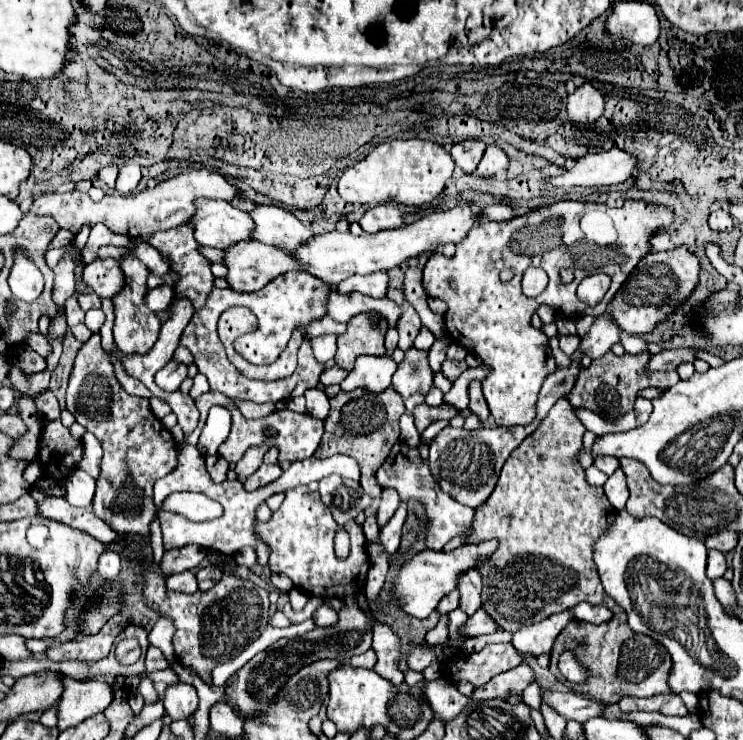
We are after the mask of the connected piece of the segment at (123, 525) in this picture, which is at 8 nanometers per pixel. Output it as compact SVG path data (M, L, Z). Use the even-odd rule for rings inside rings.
M98 333L92 335L80 347L80 351L76 355L76 363L74 363L68 393L66 393L66 407L70 413L74 411L76 423L80 423L86 431L92 431L96 435L96 439L100 441L100 445L104 449L102 471L100 471L100 479L96 481L96 495L92 501L94 513L100 519L104 519L104 523L108 523L118 535L132 533L132 535L148 537L150 523L156 517L156 507L152 501L152 487L154 487L156 479L168 475L168 471L172 471L172 467L176 467L178 443L174 441L172 433L154 417L154 413L150 411L148 399L136 399L120 387L120 383L114 375L110 355L102 349Z

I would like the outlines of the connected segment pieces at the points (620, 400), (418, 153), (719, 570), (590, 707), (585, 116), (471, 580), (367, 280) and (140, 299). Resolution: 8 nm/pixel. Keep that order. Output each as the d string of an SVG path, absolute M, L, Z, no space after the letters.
M606 353L600 359L594 359L588 369L582 369L570 395L566 397L572 407L584 407L590 409L606 419L616 419L624 415L626 411L634 409L634 399L640 389L655 387L668 389L680 379L677 371L666 371L666 373L646 373L646 361L650 359L648 353L630 355L624 353L622 357L616 357L614 353Z
M396 139L378 145L366 159L346 169L338 181L338 193L346 203L352 205L382 205L390 201L420 207L434 201L442 193L446 181L452 177L452 171L454 161L444 147L420 139Z
M708 551L708 577L718 579L726 569L726 557L720 551Z
M544 689L542 699L550 703L562 717L574 719L578 723L584 723L592 717L604 717L604 709L606 709L606 705L576 693L556 693L556 691Z
M590 83L568 95L568 117L576 123L594 123L604 113L604 97Z
M476 569L464 571L464 575L460 575L460 583L456 585L456 589L460 593L460 609L466 611L466 615L472 615L476 609L480 609L482 581Z
M376 271L372 275L352 275L348 279L344 279L342 283L338 283L336 291L338 293L364 293L370 297L386 297L386 289L388 289L388 273L386 271Z
M126 257L124 263L120 263L120 269L124 271L124 291L120 291L120 295L112 297L112 305L114 305L114 341L116 341L118 349L128 353L128 355L148 353L152 349L152 345L156 343L158 331L162 327L158 315L154 311L150 311L144 303L144 297L148 293L146 279L148 279L150 271L136 257Z

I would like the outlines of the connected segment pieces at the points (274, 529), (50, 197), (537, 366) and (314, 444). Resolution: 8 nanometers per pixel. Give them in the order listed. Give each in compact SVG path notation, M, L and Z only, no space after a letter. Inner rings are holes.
M308 485L290 489L280 509L272 513L270 521L266 523L256 521L254 525L256 537L270 547L270 569L286 573L298 589L316 597L322 595L346 597L350 593L358 593L364 587L364 579L370 569L364 531L354 521L346 523L344 529L350 535L352 549L346 561L338 561L334 555L336 521L328 507L324 507L324 503L320 501L320 495L310 491Z
M188 169L168 181L158 183L152 189L144 189L138 195L106 195L102 201L94 203L82 191L68 193L44 193L34 199L28 213L32 215L52 215L60 229L68 229L74 235L84 227L94 227L96 223L104 223L112 233L138 237L138 235L154 235L156 231L166 231L186 223L194 213L194 199L224 199L232 201L238 197L238 191L220 175L210 169Z
M626 199L620 207L608 207L606 203L582 203L582 201L558 201L552 205L542 205L538 209L534 209L530 215L520 215L508 221L484 221L480 223L480 227L474 227L458 245L456 245L456 255L452 259L446 259L440 251L436 251L426 267L424 267L424 289L430 297L438 297L442 301L446 301L448 311L444 315L444 327L446 327L446 335L452 339L452 343L460 343L464 349L468 349L470 353L476 353L488 367L492 373L486 375L486 379L482 379L482 393L484 399L488 403L488 409L496 421L496 425L502 427L512 427L512 425L528 425L532 423L532 419L536 417L536 399L538 399L538 391L544 383L544 379L550 373L557 369L556 362L552 357L551 348L548 344L549 338L540 329L530 325L530 317L534 315L534 311L538 309L538 305L546 303L550 305L556 313L566 315L604 315L606 307L610 303L610 299L614 297L614 293L620 289L620 285L626 281L626 277L632 273L632 269L638 265L638 261L648 255L650 251L650 239L660 231L670 227L674 221L674 209L666 207L666 205L656 205L656 203L648 203L648 201L634 201L634 199ZM592 209L598 209L600 215L600 241L592 241L586 243L586 233L582 231L582 217L586 213L590 213ZM492 251L500 251L502 253L502 261L494 263ZM534 265L534 267L542 267L548 277L550 283L548 287L538 295L538 297L526 297L522 293L520 281L524 271ZM570 267L574 269L574 281L570 285L560 285L560 277L558 271ZM502 269L512 269L514 271L514 279L508 283L502 283L498 279ZM596 273L606 273L610 275L612 283L610 289L606 291L604 299L596 305L590 307L586 303L582 303L576 295L576 287L580 285L582 279L596 275Z
M210 391L210 393L204 393L204 395L200 395L196 399L196 407L200 409L200 423L198 423L198 427L192 433L186 435L186 443L190 443L190 445L198 443L198 435L200 435L204 423L206 423L206 415L208 415L208 409L212 405L222 405L222 407L226 407L232 413L232 431L230 431L228 439L218 447L218 455L222 455L228 463L236 463L244 455L244 451L248 447L252 447L252 445L274 445L274 447L278 447L280 449L280 461L294 463L294 461L300 461L300 459L308 459L318 449L322 433L324 433L324 423L320 423L320 419L314 419L308 413L278 411L274 415L268 415L268 417L262 417L262 419L256 419L256 421L244 419L242 413L238 411L238 407L232 403L232 399L228 399L222 393ZM318 423L320 423L320 431L318 431Z

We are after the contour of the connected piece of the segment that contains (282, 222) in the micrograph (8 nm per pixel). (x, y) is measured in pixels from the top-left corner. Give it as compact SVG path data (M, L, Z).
M256 205L250 211L250 217L254 221L250 237L284 251L294 251L314 235L308 225L276 205Z

